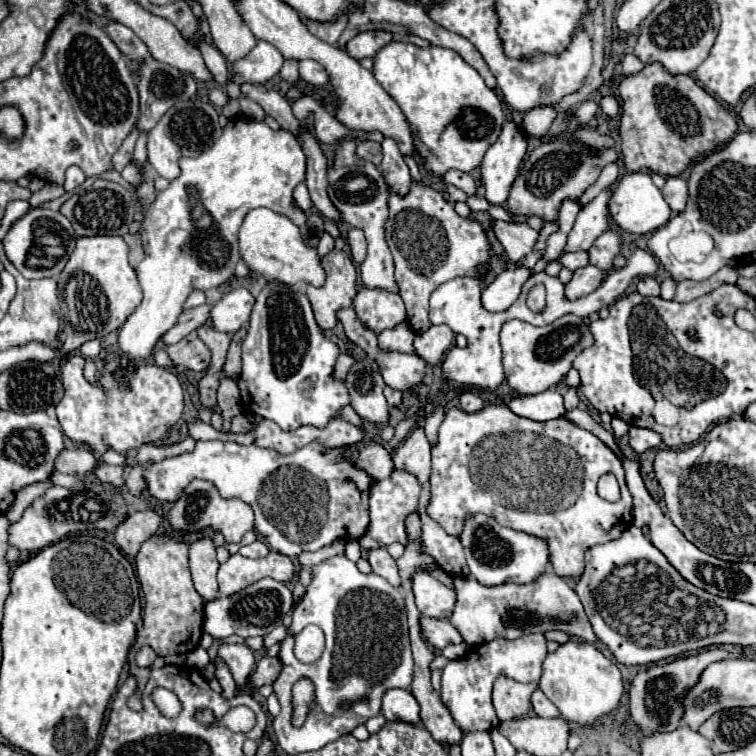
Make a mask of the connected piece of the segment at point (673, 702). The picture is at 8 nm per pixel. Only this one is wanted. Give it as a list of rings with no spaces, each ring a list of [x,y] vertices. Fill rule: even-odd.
[[[722,648],[714,650],[702,650],[696,656],[686,656],[686,658],[676,658],[668,664],[662,666],[650,666],[646,670],[640,670],[636,678],[632,680],[630,686],[630,718],[636,724],[636,728],[648,736],[656,732],[672,732],[680,726],[682,716],[684,716],[684,704],[682,698],[688,694],[692,686],[698,684],[700,674],[706,670],[708,664],[720,662],[730,658],[730,652]]]

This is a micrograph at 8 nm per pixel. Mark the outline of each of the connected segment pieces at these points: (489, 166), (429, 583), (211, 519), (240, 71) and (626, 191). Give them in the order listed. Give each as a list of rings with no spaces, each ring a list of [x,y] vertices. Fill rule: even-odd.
[[[506,122],[500,138],[486,152],[482,160],[484,198],[490,204],[502,206],[508,200],[510,188],[526,156],[526,148],[528,148],[528,142],[524,132],[514,122]]]
[[[416,574],[416,578],[412,578],[412,590],[416,596],[416,606],[424,616],[430,616],[430,618],[452,616],[452,610],[456,604],[456,592],[444,586],[434,576]]]
[[[194,480],[190,482],[182,496],[174,502],[174,506],[168,512],[168,524],[172,528],[172,532],[178,534],[192,534],[192,532],[200,532],[200,530],[210,530],[210,532],[220,532],[224,536],[224,542],[230,544],[240,544],[242,536],[252,530],[254,526],[254,514],[250,506],[244,506],[244,502],[236,502],[236,500],[224,500],[220,498],[216,486],[212,486],[212,482],[204,482],[204,480]]]
[[[258,40],[248,58],[232,64],[232,82],[236,84],[266,84],[282,68],[284,56],[264,40]]]
[[[634,172],[628,174],[624,178],[620,178],[614,186],[612,186],[612,198],[610,198],[610,216],[614,218],[614,222],[620,226],[620,230],[624,232],[632,232],[632,234],[648,234],[658,230],[660,226],[664,226],[670,216],[672,210],[666,204],[666,200],[662,198],[662,192],[654,186],[650,174],[646,172]]]

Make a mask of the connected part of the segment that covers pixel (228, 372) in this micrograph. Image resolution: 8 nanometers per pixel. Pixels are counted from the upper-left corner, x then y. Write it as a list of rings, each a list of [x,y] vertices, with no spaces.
[[[246,326],[240,328],[234,338],[232,338],[232,344],[228,348],[228,356],[226,356],[226,364],[222,368],[222,374],[226,378],[232,378],[232,380],[238,380],[240,376],[240,370],[242,370],[242,358],[240,358],[240,346],[242,346],[242,340],[246,336]]]

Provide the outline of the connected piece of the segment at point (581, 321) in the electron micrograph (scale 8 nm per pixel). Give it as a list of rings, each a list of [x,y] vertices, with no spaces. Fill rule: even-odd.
[[[566,314],[558,318],[554,324],[548,324],[542,328],[522,320],[506,322],[500,332],[500,342],[504,352],[502,366],[504,366],[508,386],[522,396],[532,396],[562,382],[562,378],[572,368],[574,358],[580,354],[580,350],[592,344],[592,334],[588,334],[586,318]]]

